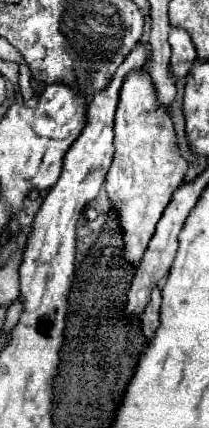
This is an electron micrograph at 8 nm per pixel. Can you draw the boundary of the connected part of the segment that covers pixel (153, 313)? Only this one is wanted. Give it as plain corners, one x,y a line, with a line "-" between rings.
155,287
151,293
151,301
149,301
145,313
141,315
141,329
143,329
143,335
147,337
147,341
153,339
153,335
159,327
159,309
161,309
161,291

